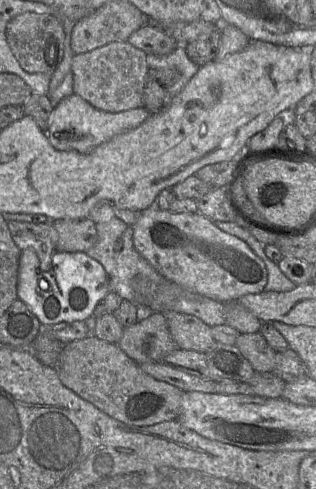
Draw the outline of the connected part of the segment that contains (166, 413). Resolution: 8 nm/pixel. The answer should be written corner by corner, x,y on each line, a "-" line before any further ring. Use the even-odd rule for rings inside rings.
94,334
65,344
53,367
67,388
124,424
137,427
150,426
162,421
177,419
180,414
184,394
181,389
148,375
136,361
121,350
118,344
101,340

